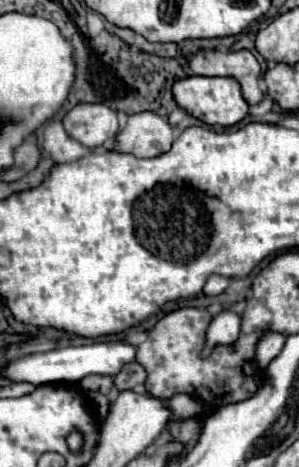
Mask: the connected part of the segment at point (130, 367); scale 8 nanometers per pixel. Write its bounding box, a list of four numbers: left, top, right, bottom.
[114,363,146,391]

